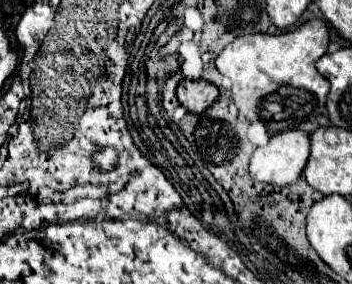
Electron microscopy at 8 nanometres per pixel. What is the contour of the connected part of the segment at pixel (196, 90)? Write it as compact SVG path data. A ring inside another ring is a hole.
M182 80L176 94L190 114L202 114L218 98L218 88L206 80Z

